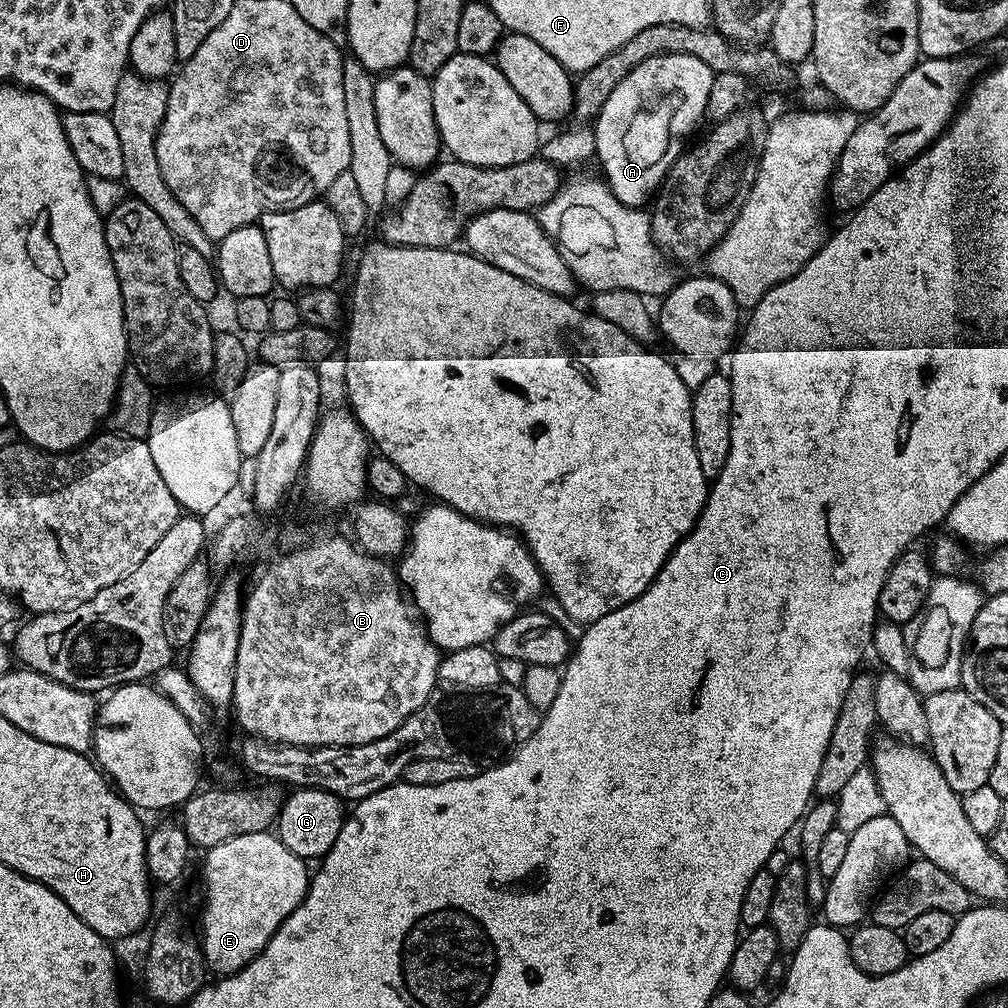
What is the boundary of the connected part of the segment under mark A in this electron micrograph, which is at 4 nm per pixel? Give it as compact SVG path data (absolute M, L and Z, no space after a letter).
M662 54L646 58L606 98L600 115L594 121L596 133L595 159L600 159L603 179L618 202L627 208L639 208L653 199L654 193L663 184L670 166L674 166L680 153L685 151L684 139L705 119L714 73L694 54Z

